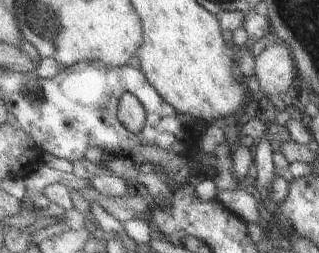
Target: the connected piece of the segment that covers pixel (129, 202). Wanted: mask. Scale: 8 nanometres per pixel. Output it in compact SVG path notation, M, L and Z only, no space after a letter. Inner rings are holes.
M84 187L79 191L88 203L98 203L106 213L121 223L133 218L145 217L153 206L152 197L144 192L135 197L126 195L124 197L106 197L106 195L98 193L93 187Z

